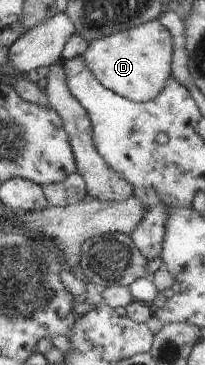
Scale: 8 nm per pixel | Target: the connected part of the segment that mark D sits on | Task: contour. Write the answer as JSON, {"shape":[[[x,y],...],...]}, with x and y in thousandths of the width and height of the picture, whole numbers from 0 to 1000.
{"shape":[[[751,55],[624,85],[585,85],[434,118],[400,151],[420,184],[537,249],[654,274],[663,282],[751,277],[810,244],[844,208],[849,101],[785,58]]]}

